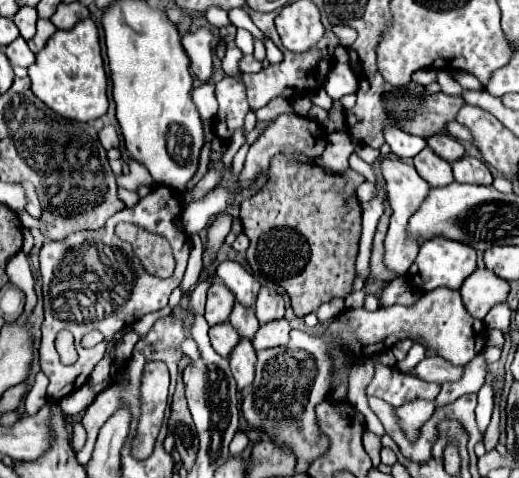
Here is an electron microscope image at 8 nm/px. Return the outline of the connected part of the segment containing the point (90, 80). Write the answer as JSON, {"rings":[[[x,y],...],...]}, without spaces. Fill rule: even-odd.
{"rings":[[[85,19],[79,25],[75,25],[69,31],[57,31],[43,51],[37,53],[37,61],[29,67],[29,79],[31,79],[31,91],[37,99],[41,99],[49,109],[53,109],[57,115],[89,123],[107,113],[107,75],[103,69],[103,57],[101,57],[101,45],[99,45],[99,29],[93,19]]]}

